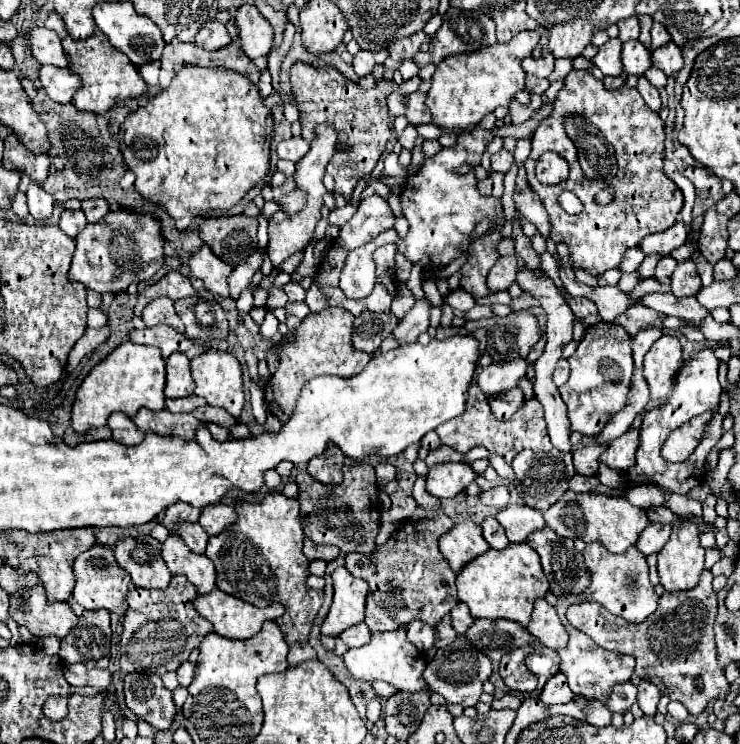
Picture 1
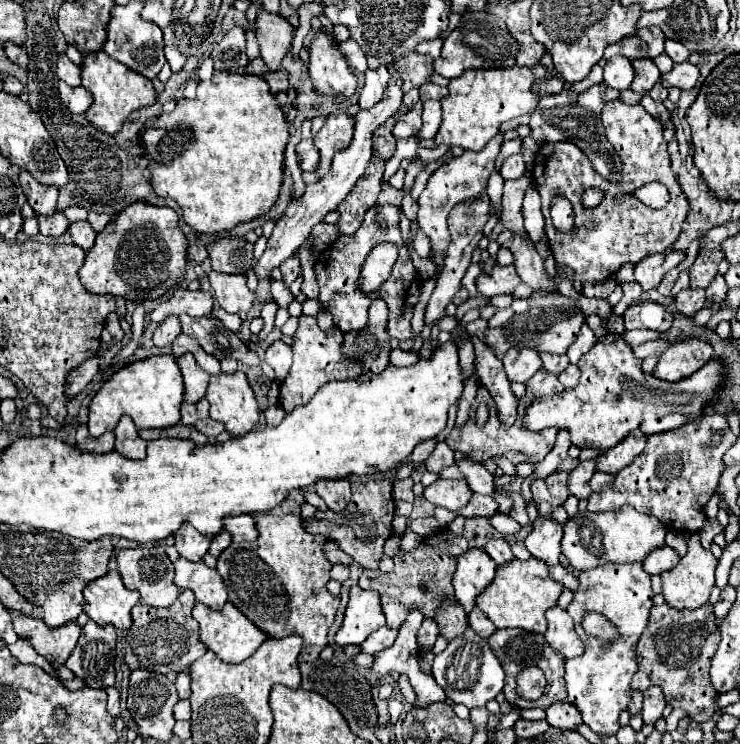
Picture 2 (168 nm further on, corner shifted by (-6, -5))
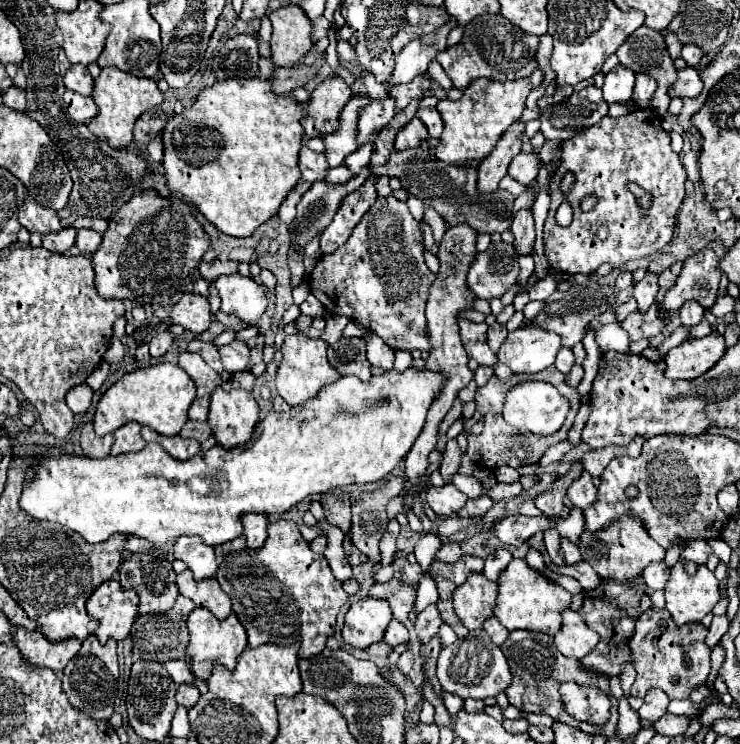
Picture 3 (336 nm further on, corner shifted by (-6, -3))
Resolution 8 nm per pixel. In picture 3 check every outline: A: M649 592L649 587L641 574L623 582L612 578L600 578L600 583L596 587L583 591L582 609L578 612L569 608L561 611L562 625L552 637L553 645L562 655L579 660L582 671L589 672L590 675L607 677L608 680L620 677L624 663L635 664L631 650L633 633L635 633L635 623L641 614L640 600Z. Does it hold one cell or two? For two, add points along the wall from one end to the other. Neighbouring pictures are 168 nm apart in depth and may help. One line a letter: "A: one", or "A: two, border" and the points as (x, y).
A: two, border (576, 612), (583, 622), (599, 637), (591, 650), (579, 660)

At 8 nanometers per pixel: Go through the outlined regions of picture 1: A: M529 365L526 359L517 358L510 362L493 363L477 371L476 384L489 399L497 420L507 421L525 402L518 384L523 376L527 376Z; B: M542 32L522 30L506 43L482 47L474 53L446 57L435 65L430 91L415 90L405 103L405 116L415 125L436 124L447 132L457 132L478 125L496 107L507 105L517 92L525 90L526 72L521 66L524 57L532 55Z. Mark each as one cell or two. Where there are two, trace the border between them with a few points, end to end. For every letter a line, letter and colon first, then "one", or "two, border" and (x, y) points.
A: two, border (517, 387), (512, 387), (503, 393), (495, 394), (489, 399)
B: two, border (427, 93), (425, 105), (429, 109), (431, 122)

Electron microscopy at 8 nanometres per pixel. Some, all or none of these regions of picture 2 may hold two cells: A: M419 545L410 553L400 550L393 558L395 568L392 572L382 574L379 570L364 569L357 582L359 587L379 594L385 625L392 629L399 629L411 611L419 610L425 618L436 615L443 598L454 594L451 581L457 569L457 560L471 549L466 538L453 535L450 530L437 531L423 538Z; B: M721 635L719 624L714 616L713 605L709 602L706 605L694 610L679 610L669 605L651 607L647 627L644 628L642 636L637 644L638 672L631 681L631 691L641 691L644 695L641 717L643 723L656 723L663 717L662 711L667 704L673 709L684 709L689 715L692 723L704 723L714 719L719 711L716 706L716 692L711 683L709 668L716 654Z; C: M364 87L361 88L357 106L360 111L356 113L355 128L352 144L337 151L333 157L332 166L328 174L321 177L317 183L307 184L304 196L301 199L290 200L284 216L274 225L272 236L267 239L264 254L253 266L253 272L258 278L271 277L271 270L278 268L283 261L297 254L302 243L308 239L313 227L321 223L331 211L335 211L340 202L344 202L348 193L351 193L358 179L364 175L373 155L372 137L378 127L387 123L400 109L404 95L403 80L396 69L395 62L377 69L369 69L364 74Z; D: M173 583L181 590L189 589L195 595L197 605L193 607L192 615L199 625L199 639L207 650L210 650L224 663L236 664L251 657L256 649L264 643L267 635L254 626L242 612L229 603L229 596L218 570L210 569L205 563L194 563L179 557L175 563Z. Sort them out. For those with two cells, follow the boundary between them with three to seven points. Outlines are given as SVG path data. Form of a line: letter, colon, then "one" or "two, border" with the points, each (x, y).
A: one
B: two, border (643, 694), (651, 685), (656, 685), (667, 703)
C: two, border (387, 66), (386, 68), (391, 76), (381, 99), (374, 106), (361, 110)
D: two, border (197, 603), (203, 603), (216, 610), (221, 609), (228, 603)

